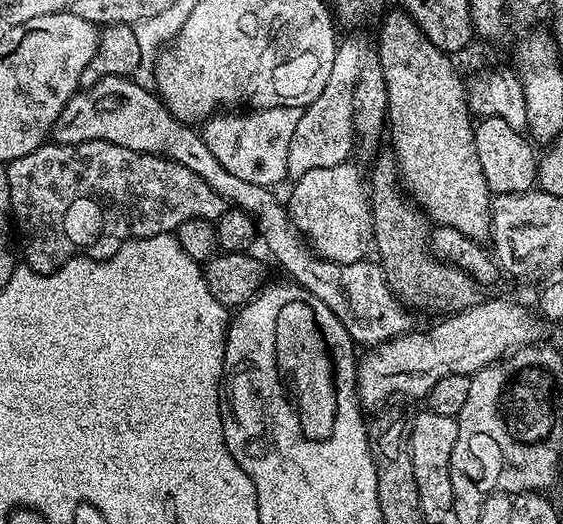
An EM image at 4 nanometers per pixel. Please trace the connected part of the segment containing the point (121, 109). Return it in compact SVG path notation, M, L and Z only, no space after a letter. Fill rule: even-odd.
M107 76L105 80L99 80L97 84L88 86L86 88L80 88L76 90L74 96L69 100L69 104L65 104L65 108L61 108L61 116L57 116L57 120L53 124L53 128L50 132L50 137L54 141L60 142L61 144L81 144L82 142L92 142L93 140L105 140L109 144L117 144L118 146L124 146L130 150L135 150L138 154L158 154L165 158L170 158L171 161L181 164L185 168L189 168L189 172L197 172L197 176L201 176L201 180L205 180L205 184L209 184L209 188L213 192L217 192L217 196L221 196L227 201L234 209L243 210L245 213L251 215L256 227L258 237L261 239L263 237L263 242L267 245L267 250L276 258L277 261L283 265L283 270L288 279L294 280L298 285L306 288L306 290L311 293L311 297L321 300L321 304L325 304L325 308L329 308L333 312L333 316L337 316L337 320L341 320L341 324L349 332L352 342L358 344L363 348L377 348L383 342L388 342L390 338L397 338L402 334L408 333L412 329L411 318L409 315L408 307L404 306L402 302L396 298L395 294L391 291L391 285L387 283L386 278L383 277L383 267L379 265L378 261L375 260L364 260L361 262L354 262L348 266L341 265L340 262L330 262L327 258L318 257L314 250L311 249L310 245L305 241L304 235L300 234L298 230L295 229L294 221L290 214L287 212L287 207L282 201L278 202L275 199L276 191L274 189L262 186L261 184L253 184L249 180L241 180L240 177L233 176L230 172L227 172L225 168L217 162L215 156L209 148L206 147L206 142L203 139L202 133L198 129L195 129L192 125L186 122L180 121L179 118L175 118L171 114L171 110L164 105L162 98L156 96L150 89L147 89L135 82L134 77L128 76L126 78L121 78L119 76Z

